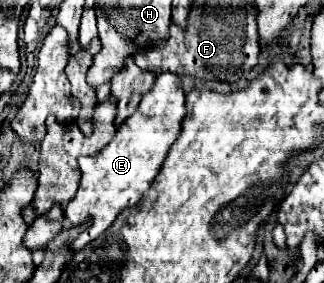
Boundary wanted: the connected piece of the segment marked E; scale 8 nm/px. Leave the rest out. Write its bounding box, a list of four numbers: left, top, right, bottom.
[65,75,185,253]

